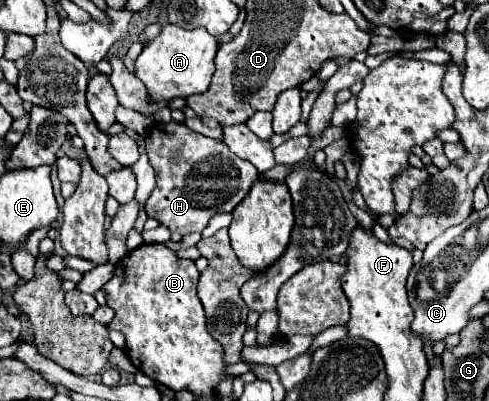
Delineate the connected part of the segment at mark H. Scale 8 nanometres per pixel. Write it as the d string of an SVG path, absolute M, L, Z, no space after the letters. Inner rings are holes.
M155 122L145 136L145 146L149 162L157 174L157 186L151 192L145 210L171 232L203 232L211 216L233 212L259 176L251 162L237 158L223 142L203 136L187 128L183 122Z

